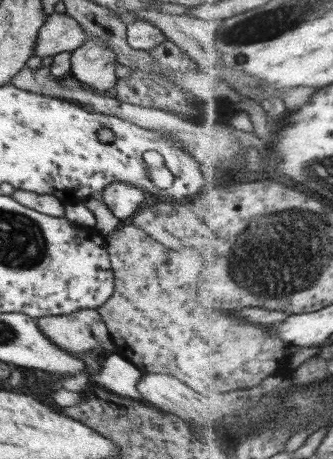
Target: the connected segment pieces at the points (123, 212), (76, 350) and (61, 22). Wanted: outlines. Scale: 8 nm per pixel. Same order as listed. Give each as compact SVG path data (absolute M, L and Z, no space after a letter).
M114 180L103 190L103 203L116 218L124 220L138 212L144 202L144 193L142 188L133 184Z
M85 308L76 311L74 314L42 317L37 319L37 323L40 330L42 330L54 344L57 344L60 348L72 354L78 355L81 352L106 345L107 347L111 347L111 352L113 351L113 347L109 342L109 335L103 326L103 320L96 309Z
M52 13L47 16L45 23L39 30L33 55L44 57L47 61L60 52L73 52L87 41L87 34L74 17L66 13Z

